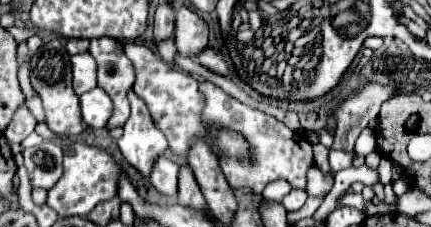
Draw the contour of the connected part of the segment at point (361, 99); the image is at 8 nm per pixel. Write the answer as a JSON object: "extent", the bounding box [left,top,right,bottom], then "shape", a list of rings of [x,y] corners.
{"extent":[332,82,398,154],"shape":[[[366,82],[354,96],[346,98],[332,116],[336,118],[334,144],[332,150],[346,150],[354,154],[354,142],[364,128],[368,128],[370,120],[378,116],[380,106],[398,94],[396,86],[382,86],[376,82]]]}

